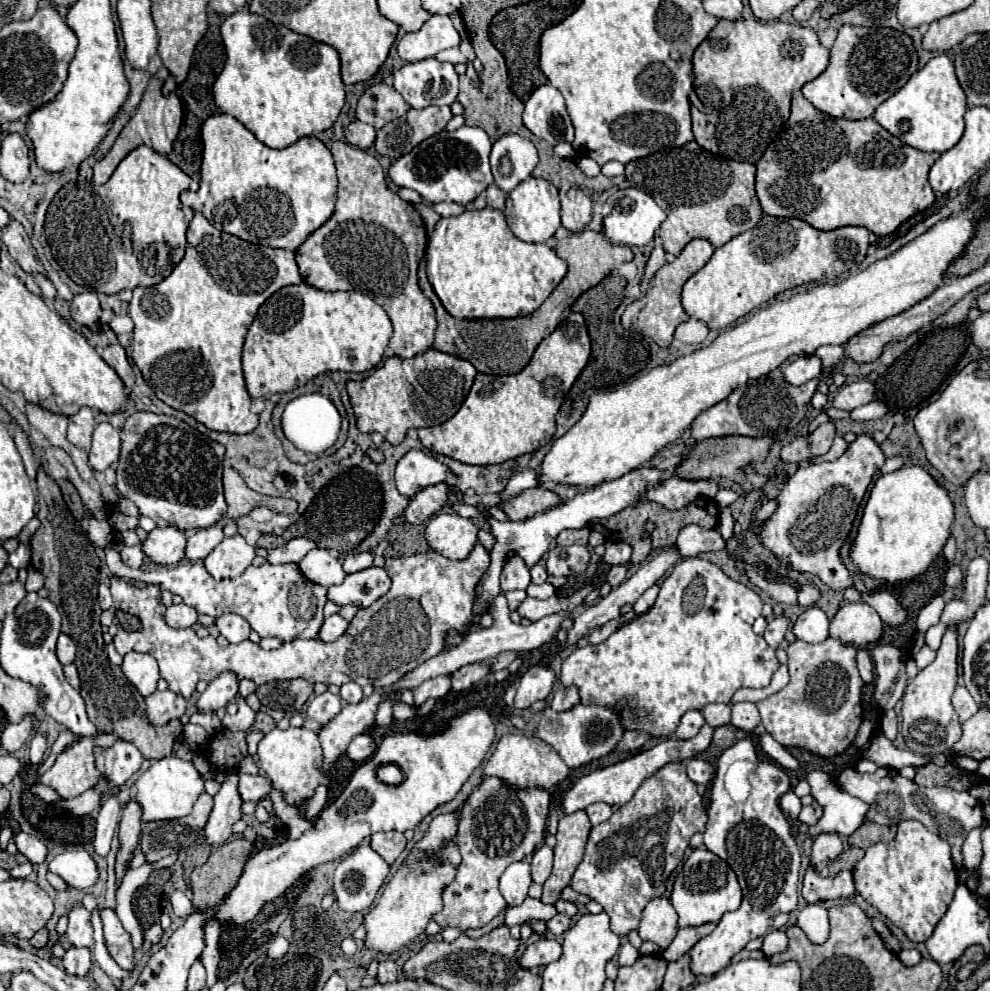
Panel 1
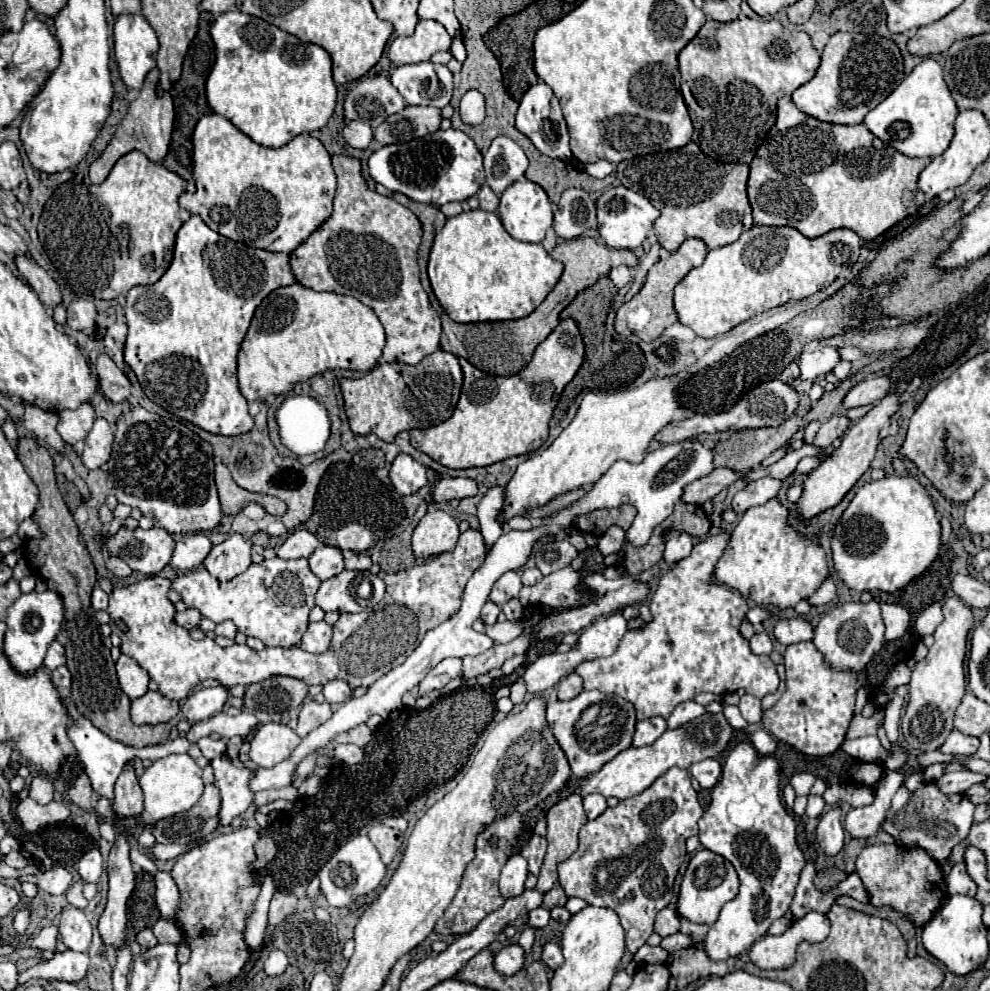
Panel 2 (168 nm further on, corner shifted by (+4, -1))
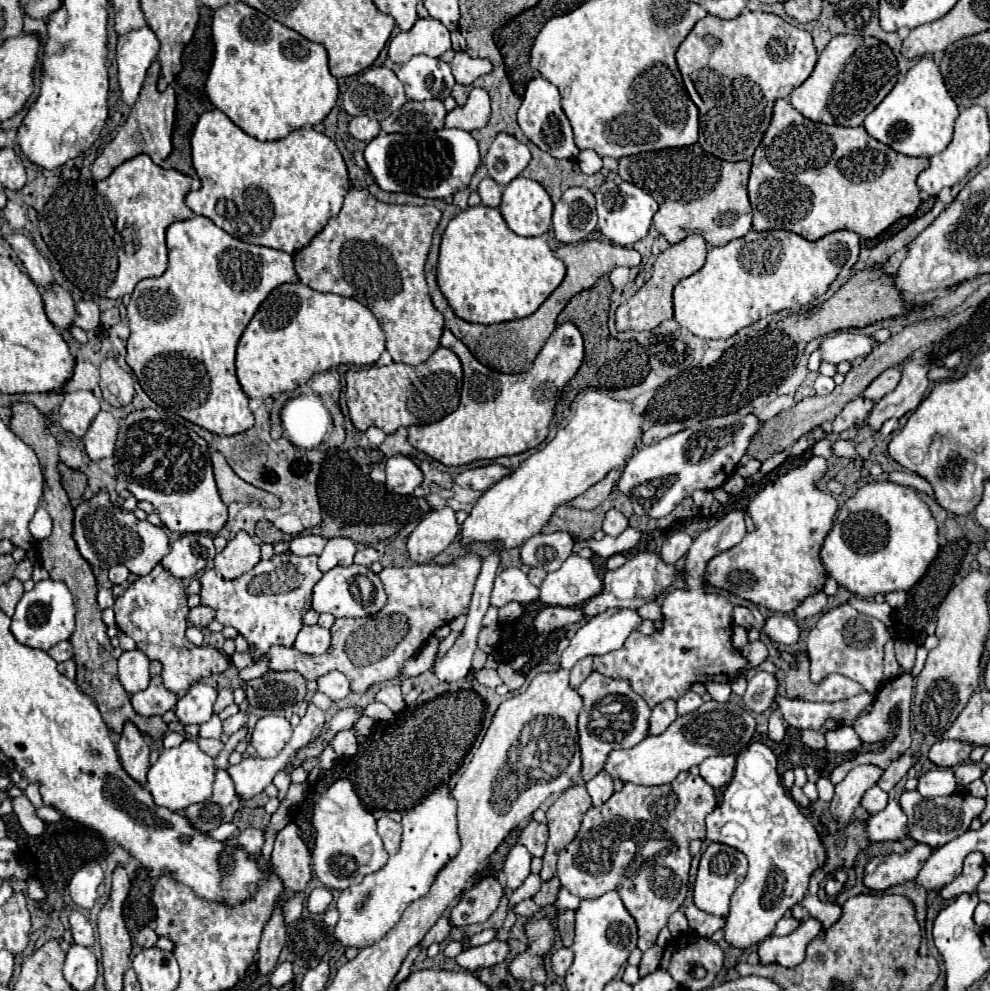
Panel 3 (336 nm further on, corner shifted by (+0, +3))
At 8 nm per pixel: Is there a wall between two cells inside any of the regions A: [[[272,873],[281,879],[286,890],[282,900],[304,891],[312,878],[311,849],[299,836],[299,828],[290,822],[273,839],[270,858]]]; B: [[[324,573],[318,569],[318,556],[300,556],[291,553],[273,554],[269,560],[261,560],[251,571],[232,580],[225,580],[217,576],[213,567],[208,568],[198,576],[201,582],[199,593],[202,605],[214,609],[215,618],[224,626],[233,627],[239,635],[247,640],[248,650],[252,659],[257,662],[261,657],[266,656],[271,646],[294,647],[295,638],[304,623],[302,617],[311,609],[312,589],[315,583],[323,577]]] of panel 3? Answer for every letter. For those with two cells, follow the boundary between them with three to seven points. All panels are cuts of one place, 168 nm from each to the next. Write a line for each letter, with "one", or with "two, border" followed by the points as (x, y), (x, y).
A: one
B: one

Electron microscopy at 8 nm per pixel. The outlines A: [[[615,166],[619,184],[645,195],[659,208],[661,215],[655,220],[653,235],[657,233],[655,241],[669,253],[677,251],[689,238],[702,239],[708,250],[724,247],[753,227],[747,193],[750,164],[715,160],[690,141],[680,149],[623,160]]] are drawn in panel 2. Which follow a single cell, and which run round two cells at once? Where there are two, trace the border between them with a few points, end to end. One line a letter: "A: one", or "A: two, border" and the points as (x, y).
A: one

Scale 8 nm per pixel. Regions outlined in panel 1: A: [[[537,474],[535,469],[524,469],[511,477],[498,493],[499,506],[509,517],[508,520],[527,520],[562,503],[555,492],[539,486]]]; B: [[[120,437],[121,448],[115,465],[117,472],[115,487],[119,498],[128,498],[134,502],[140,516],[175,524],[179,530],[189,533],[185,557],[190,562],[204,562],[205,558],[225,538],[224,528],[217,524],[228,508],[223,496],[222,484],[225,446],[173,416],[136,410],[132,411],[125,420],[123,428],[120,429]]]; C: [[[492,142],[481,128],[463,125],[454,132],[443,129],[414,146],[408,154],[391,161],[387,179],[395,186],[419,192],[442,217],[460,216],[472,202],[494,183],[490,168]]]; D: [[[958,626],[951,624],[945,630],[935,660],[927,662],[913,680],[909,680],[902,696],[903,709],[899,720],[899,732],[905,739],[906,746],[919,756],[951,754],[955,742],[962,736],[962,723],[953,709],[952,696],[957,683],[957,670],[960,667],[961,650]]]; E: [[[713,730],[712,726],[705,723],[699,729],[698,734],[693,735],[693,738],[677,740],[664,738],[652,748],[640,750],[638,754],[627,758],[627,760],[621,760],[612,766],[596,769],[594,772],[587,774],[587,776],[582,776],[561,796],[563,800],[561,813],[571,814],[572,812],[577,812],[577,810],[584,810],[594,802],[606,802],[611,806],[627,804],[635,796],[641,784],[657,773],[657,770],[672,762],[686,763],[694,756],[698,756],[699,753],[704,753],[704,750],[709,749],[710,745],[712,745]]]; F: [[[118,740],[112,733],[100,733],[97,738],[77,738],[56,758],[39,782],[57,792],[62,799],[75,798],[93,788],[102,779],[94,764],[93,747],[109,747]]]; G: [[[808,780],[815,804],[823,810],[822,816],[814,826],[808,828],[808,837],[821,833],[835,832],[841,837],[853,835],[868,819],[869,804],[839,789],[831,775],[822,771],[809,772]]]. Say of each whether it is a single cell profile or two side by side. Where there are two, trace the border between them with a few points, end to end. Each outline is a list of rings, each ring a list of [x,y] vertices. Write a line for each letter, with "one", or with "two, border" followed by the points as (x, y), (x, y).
A: two, border (538, 486), (525, 489), (500, 504)
B: two, border (216, 524), (197, 528), (189, 533)
C: two, border (433, 205), (438, 201), (446, 201), (460, 203), (466, 207)
D: one
E: one
F: one
G: one

